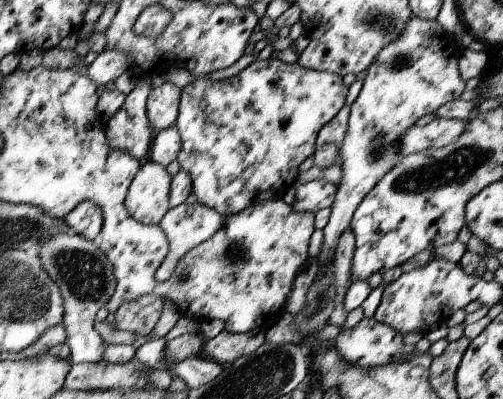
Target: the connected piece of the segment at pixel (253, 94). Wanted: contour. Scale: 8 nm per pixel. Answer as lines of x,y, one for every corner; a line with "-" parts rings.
271,57
252,62
232,78
219,82
200,78
190,82
182,89
182,106
175,124
182,142
177,162
190,176
198,203
230,216
268,200
283,199
288,189
294,188
300,165
315,154
320,130
344,106
346,92
348,88
338,74
285,64

